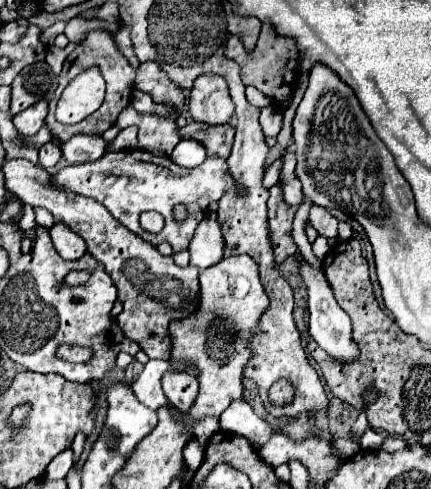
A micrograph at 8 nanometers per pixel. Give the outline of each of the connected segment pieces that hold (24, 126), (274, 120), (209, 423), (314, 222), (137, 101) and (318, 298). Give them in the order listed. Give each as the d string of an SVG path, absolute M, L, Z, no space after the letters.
M39 100L27 110L19 112L19 116L13 118L13 124L21 136L33 136L43 124L47 116L47 100Z
M275 105L260 108L259 121L265 137L276 138L283 125L283 114Z
M207 416L203 420L195 420L193 422L193 434L195 440L199 440L201 444L207 444L207 440L219 430L219 420L215 416Z
M313 206L309 210L309 216L307 216L307 222L325 238L335 238L337 236L337 218L331 216L329 210L325 208L319 208L319 206Z
M137 88L131 92L131 104L139 112L153 112L153 114L159 114L159 116L169 116L171 114L171 112L167 112L167 108L163 108L163 104L155 104L147 92L141 92Z
M295 254L295 264L297 264L299 276L303 278L303 282L307 286L307 292L309 292L309 300L307 300L309 312L311 312L309 334L331 356L335 356L339 360L353 360L359 352L357 352L357 344L351 340L351 324L349 324L347 314L337 306L337 302L333 298L333 292L331 292L327 280L325 280L325 276L319 270L315 270L301 254Z

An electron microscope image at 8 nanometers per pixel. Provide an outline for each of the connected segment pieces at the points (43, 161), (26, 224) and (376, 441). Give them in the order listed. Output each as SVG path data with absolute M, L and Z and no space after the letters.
M45 144L45 146L39 150L39 164L41 164L43 168L55 166L55 164L59 162L59 158L61 158L61 152L59 152L59 148L57 148L55 144Z
M27 206L27 212L23 214L23 220L19 222L19 228L21 228L23 232L29 232L29 234L31 234L31 232L35 230L35 224L37 224L37 222L35 222L35 212L33 212L31 206Z
M367 428L365 434L361 436L361 442L359 444L361 444L363 450L375 450L381 442L383 442L383 436L379 436L373 428Z

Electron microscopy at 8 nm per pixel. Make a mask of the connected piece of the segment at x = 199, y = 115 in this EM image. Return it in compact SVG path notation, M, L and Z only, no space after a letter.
M199 76L199 80L195 80L189 112L195 122L203 122L207 126L223 126L231 122L235 106L229 98L223 76Z

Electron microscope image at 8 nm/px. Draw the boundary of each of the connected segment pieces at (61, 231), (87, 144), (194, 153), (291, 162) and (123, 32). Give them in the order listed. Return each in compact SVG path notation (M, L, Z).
M53 224L51 238L53 238L57 252L65 260L79 260L83 256L83 252L87 252L85 242L79 236L75 236L75 232L71 232L69 228L63 228L61 224Z
M99 132L75 134L73 138L61 142L59 148L69 164L85 164L99 160L109 150L109 142Z
M181 140L175 146L175 152L171 154L171 160L183 168L195 168L203 164L207 154L203 152L201 144L195 144L195 140Z
M285 152L281 156L283 164L281 164L281 180L279 186L283 190L283 202L287 202L289 206L299 206L303 196L301 196L301 184L299 180L295 180L293 170L295 170L295 154L293 152Z
M119 28L117 30L117 34L115 34L115 44L117 44L117 48L119 48L119 52L129 60L129 64L131 66L139 66L139 60L137 60L137 56L133 54L133 48L131 48L131 38L129 38L129 32L127 32L127 28Z

